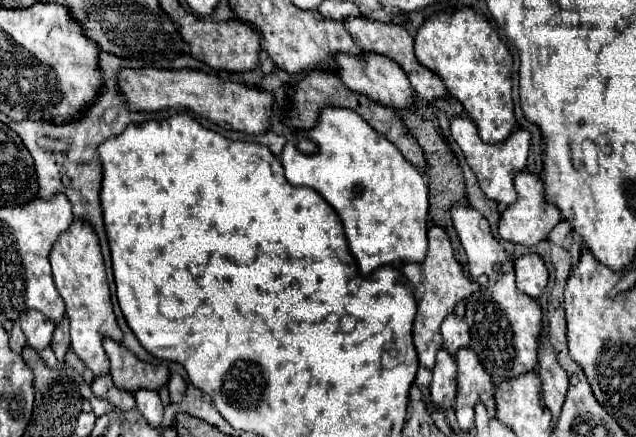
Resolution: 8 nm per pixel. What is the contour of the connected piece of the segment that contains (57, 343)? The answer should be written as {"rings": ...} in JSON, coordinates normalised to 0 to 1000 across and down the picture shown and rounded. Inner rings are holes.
{"rings":[[[102,723],[99,737],[90,746],[86,769],[83,769],[83,778],[80,778],[80,796],[83,796],[86,815],[90,815],[90,824],[99,828],[99,824],[102,824],[102,810],[105,810],[105,801],[108,801],[108,732],[105,732],[105,723]]]}

